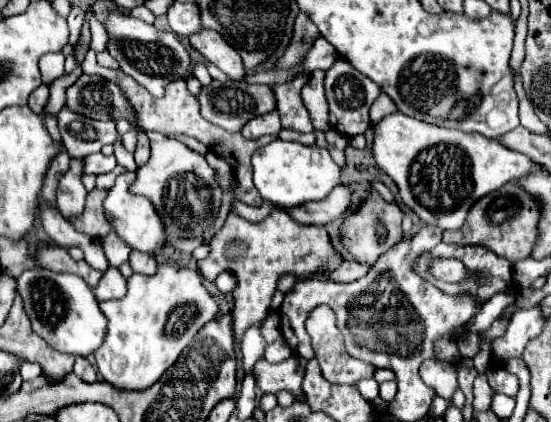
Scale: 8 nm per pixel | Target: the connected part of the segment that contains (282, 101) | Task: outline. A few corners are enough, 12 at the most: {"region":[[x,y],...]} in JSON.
{"region":[[307,72],[273,86],[281,126],[313,132],[301,102]]}

